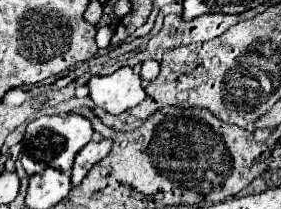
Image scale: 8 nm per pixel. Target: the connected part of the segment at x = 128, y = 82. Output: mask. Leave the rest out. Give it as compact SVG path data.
M122 67L106 77L90 77L90 99L110 115L120 115L144 99L142 79L136 69Z

